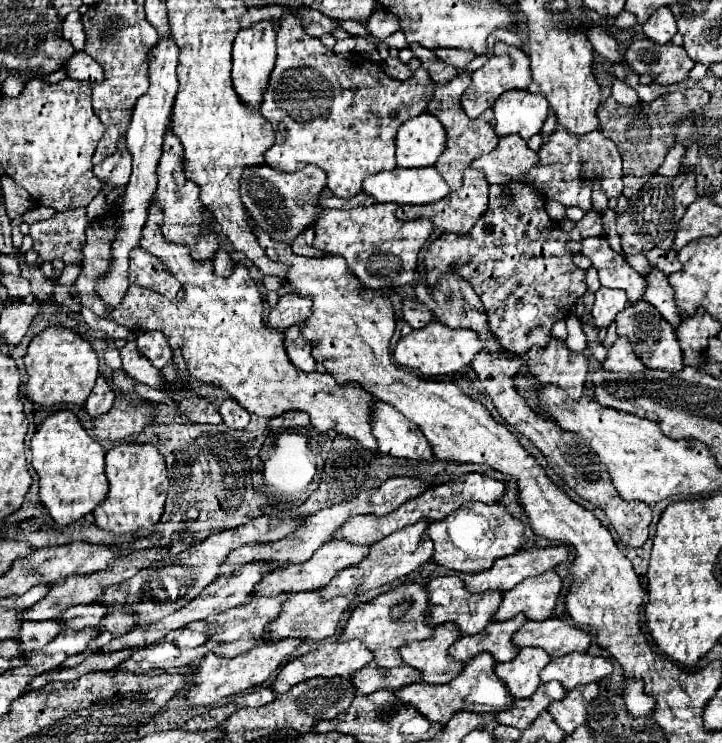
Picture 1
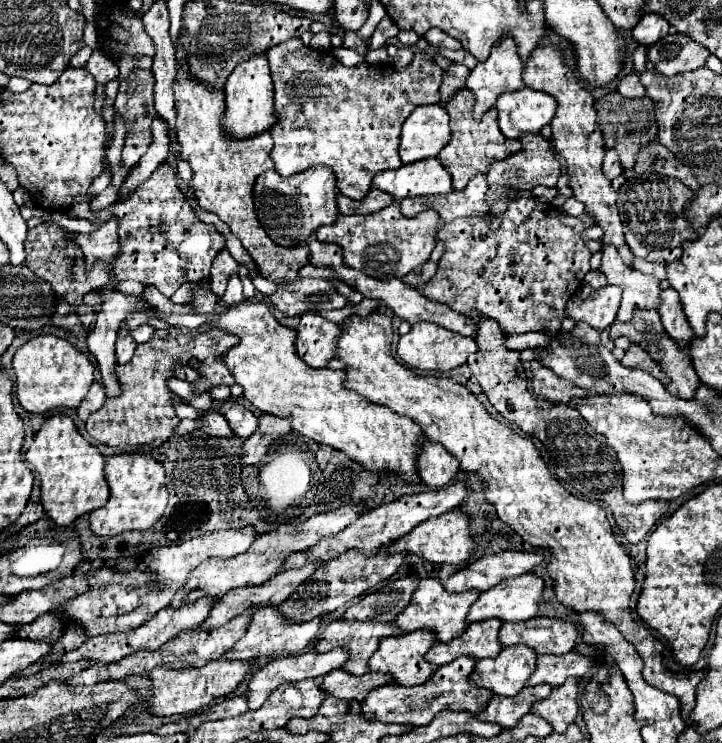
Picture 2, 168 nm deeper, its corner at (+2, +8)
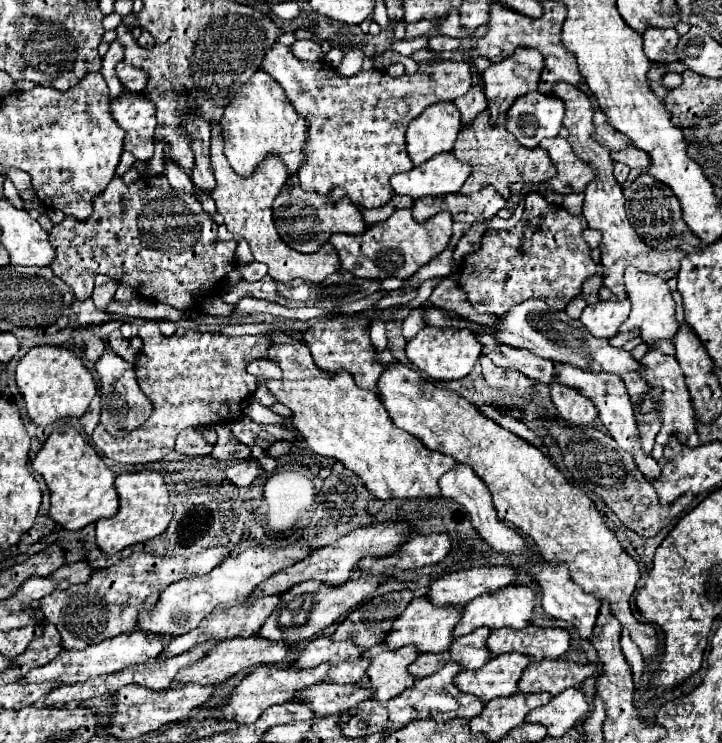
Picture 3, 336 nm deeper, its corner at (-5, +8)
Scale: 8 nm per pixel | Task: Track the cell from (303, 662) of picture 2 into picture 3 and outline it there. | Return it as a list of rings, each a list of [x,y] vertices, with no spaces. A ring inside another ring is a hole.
[[[324,662],[316,668],[296,668],[296,666],[258,666],[254,672],[250,672],[240,684],[238,688],[232,692],[230,700],[222,702],[220,704],[220,714],[216,716],[222,716],[222,718],[228,718],[228,720],[236,720],[238,724],[252,724],[260,718],[260,714],[274,706],[274,704],[284,704],[288,700],[292,700],[296,696],[296,692],[304,690],[304,688],[310,688],[312,684],[318,684],[326,678],[330,670],[330,664]]]

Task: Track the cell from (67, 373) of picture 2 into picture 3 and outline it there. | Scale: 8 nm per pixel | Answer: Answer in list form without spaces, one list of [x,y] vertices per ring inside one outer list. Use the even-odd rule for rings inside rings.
[[[34,346],[16,366],[16,384],[24,396],[26,412],[34,424],[54,424],[64,416],[82,416],[92,398],[98,394],[98,384],[92,372],[84,366],[70,348],[64,346]]]

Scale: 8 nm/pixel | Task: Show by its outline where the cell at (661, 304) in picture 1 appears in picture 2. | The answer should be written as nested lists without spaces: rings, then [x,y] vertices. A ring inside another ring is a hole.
[[[667,288],[661,292],[659,316],[661,316],[665,332],[669,334],[671,340],[675,340],[677,344],[683,344],[683,346],[691,344],[691,340],[695,338],[695,332],[689,328],[689,322],[685,320],[685,314],[681,312],[679,296],[673,288]]]

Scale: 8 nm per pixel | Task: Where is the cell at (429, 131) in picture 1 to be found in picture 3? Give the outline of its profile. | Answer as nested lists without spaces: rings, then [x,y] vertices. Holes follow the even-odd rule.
[[[452,102],[428,106],[418,118],[414,118],[406,132],[406,146],[414,166],[436,154],[452,152],[460,126],[460,112]]]

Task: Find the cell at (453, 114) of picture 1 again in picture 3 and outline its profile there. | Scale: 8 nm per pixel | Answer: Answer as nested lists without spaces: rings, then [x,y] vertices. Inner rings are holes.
[[[480,112],[470,124],[462,126],[462,130],[458,132],[456,144],[452,154],[460,160],[470,164],[472,172],[466,178],[466,182],[462,184],[460,192],[462,194],[472,194],[476,190],[480,190],[486,184],[492,184],[504,198],[508,198],[508,184],[512,182],[530,182],[530,184],[540,184],[544,180],[548,180],[548,176],[552,176],[554,168],[552,162],[548,160],[548,154],[544,148],[524,148],[518,144],[518,140],[506,130],[504,126],[506,116],[502,114],[498,118],[498,122],[490,122],[488,112]]]

